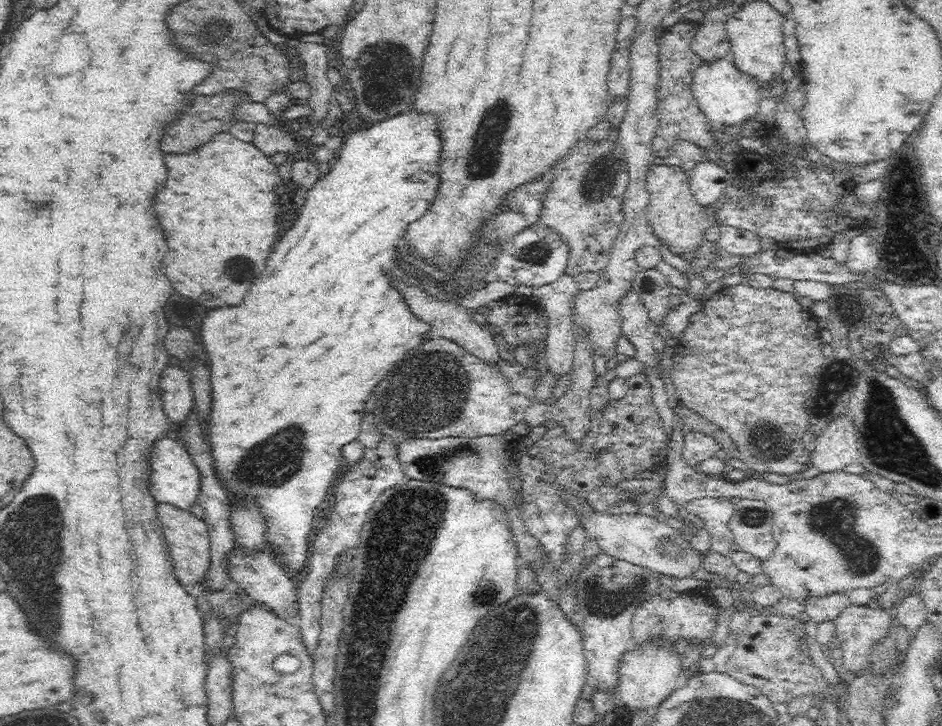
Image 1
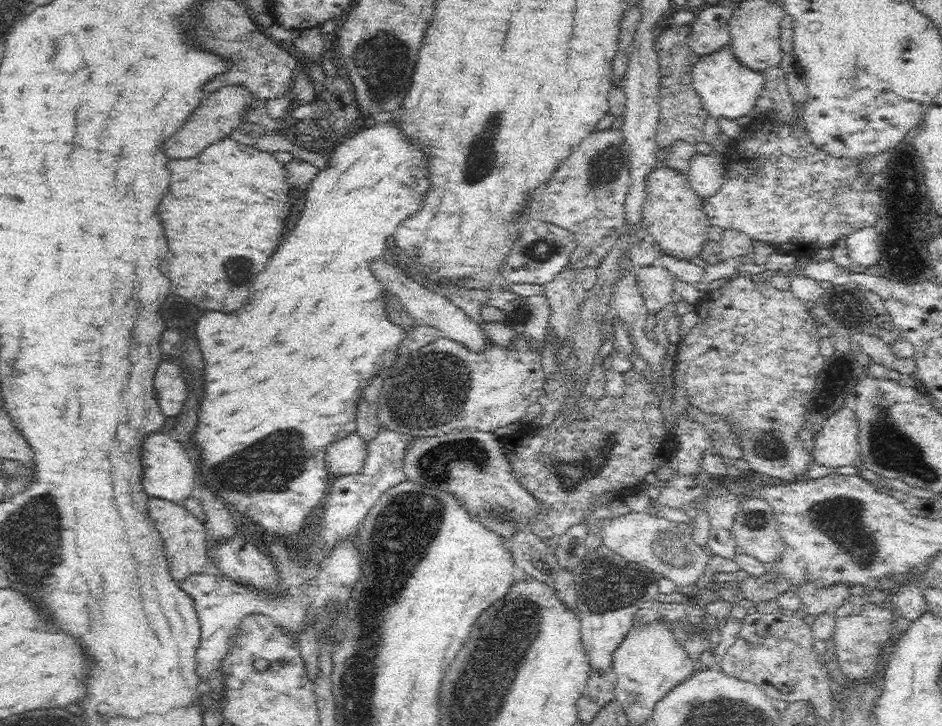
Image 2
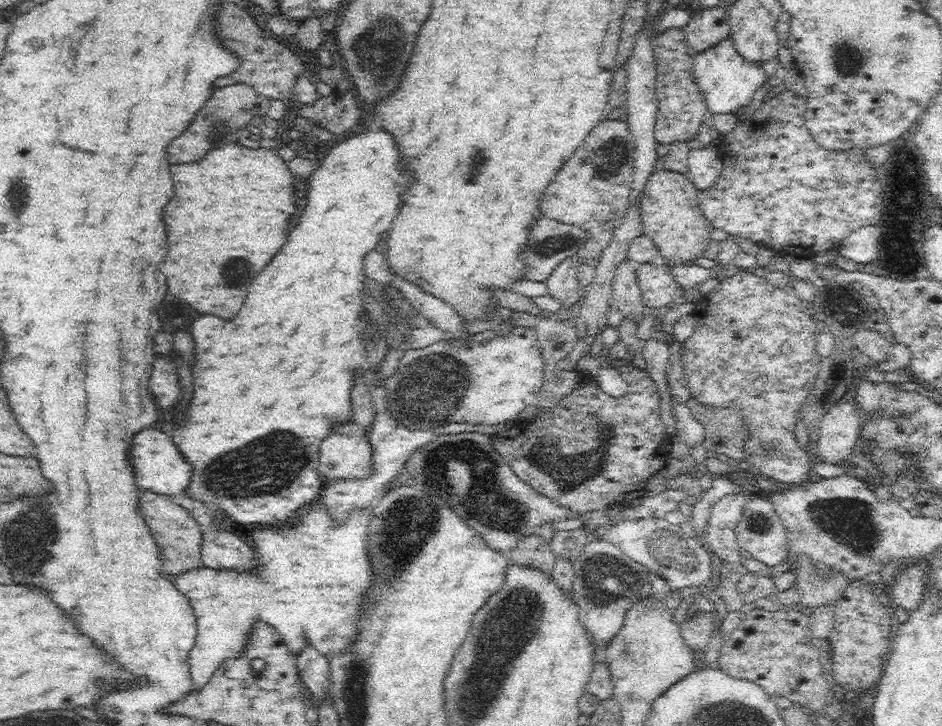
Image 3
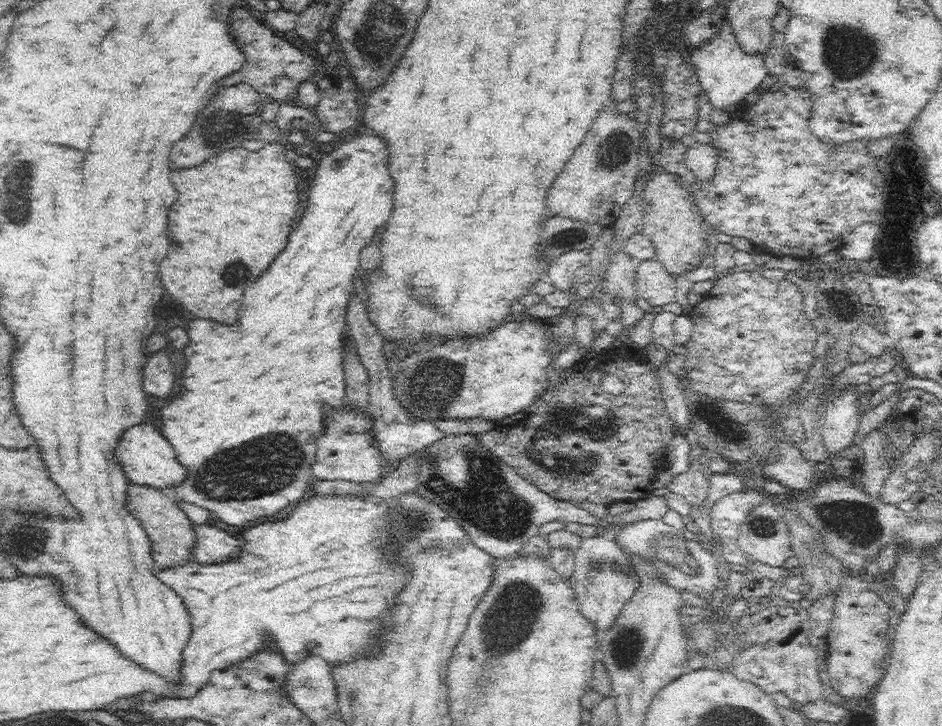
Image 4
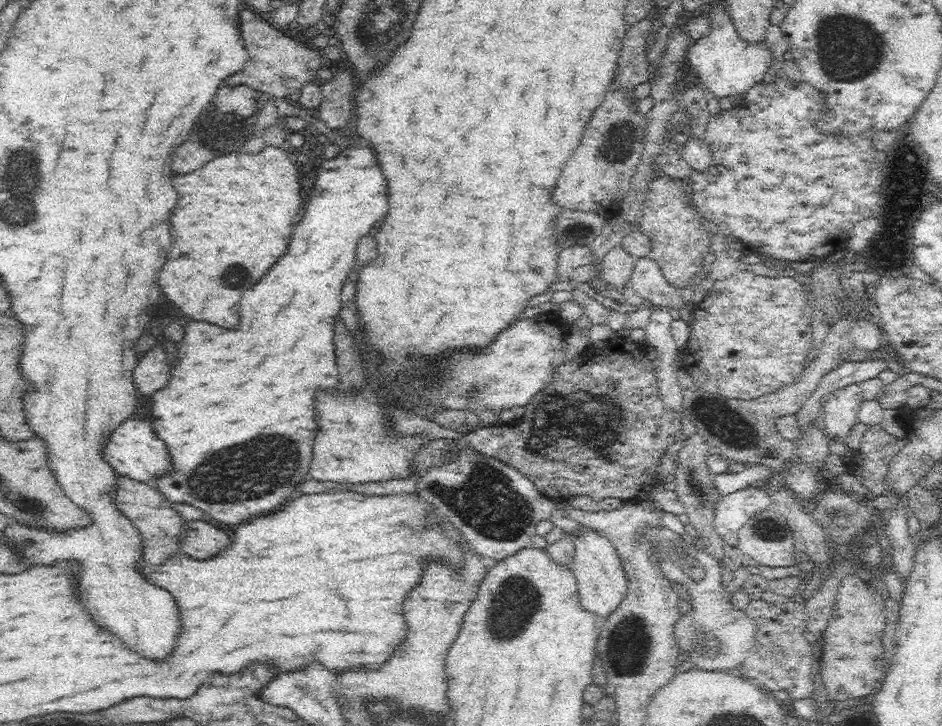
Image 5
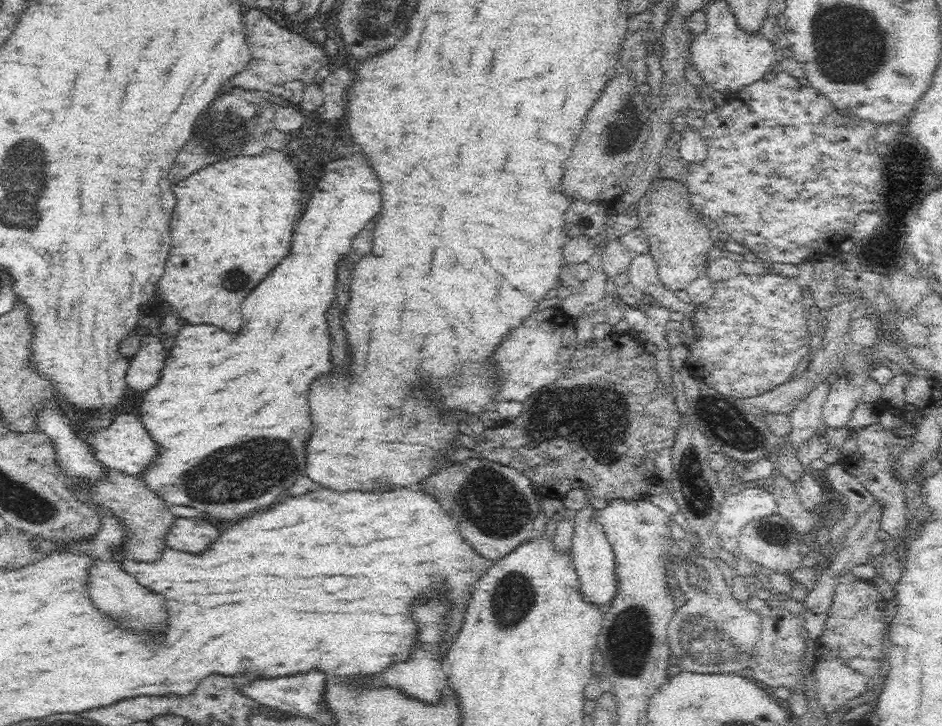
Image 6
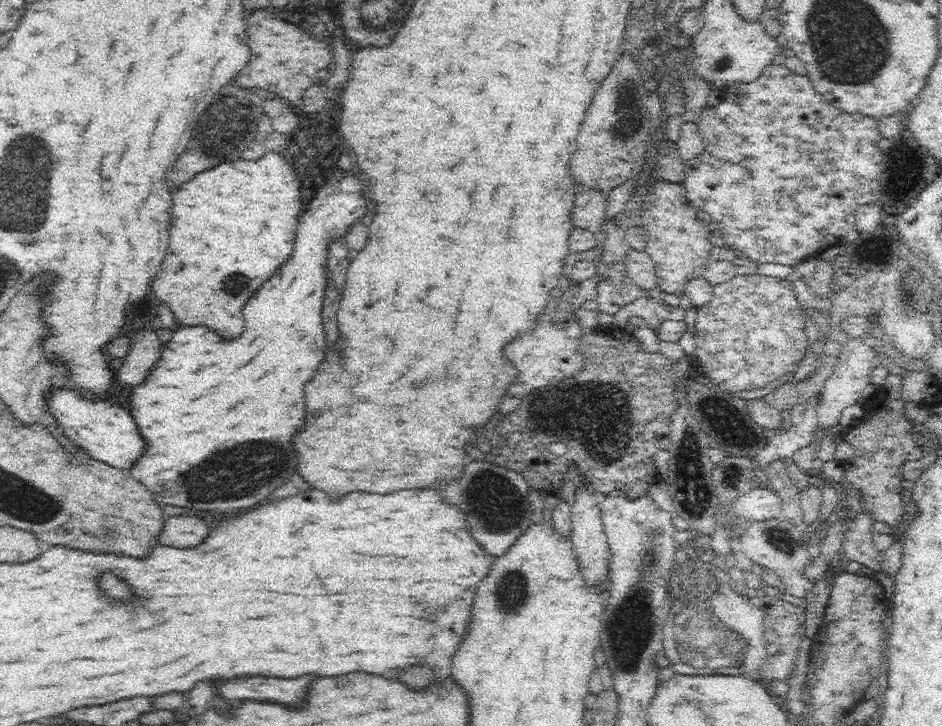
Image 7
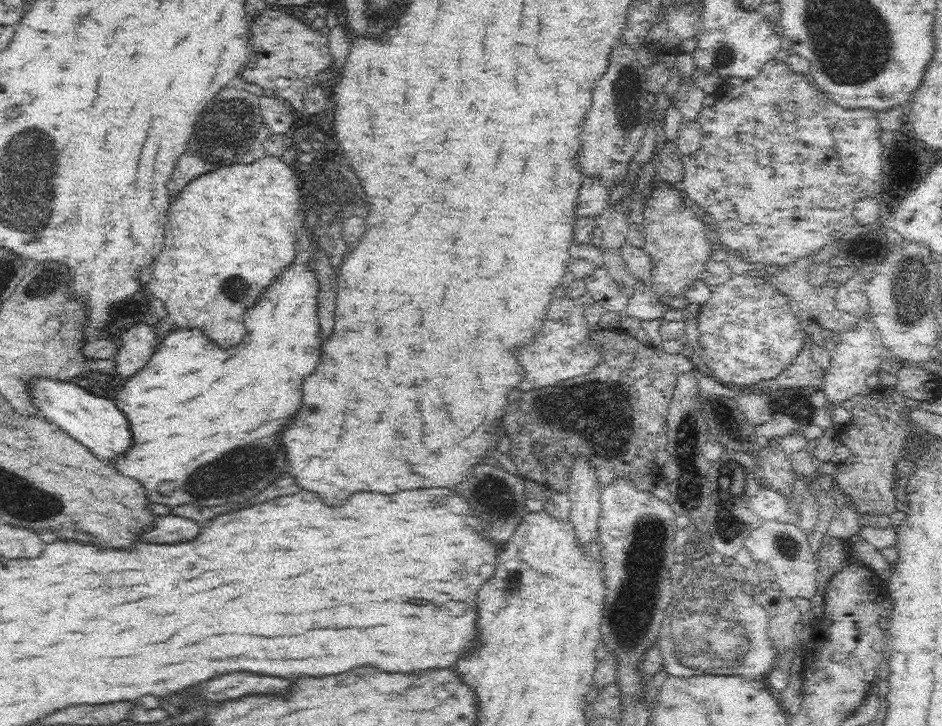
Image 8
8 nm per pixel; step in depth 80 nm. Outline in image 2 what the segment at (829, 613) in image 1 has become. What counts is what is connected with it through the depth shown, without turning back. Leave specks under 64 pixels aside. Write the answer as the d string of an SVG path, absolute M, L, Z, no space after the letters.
M805 571L805 576L800 583L797 583L794 592L800 599L802 599L801 609L807 614L816 616L820 613L834 613L841 605L842 602L847 598L850 593L850 584L846 584L842 581L833 583L826 587L820 587L808 577L808 573Z

